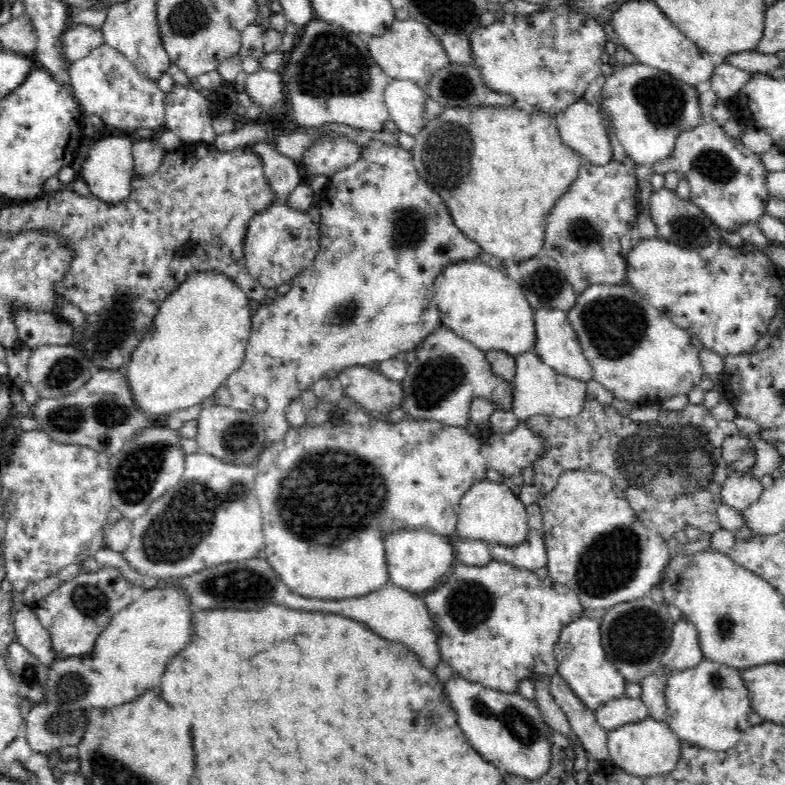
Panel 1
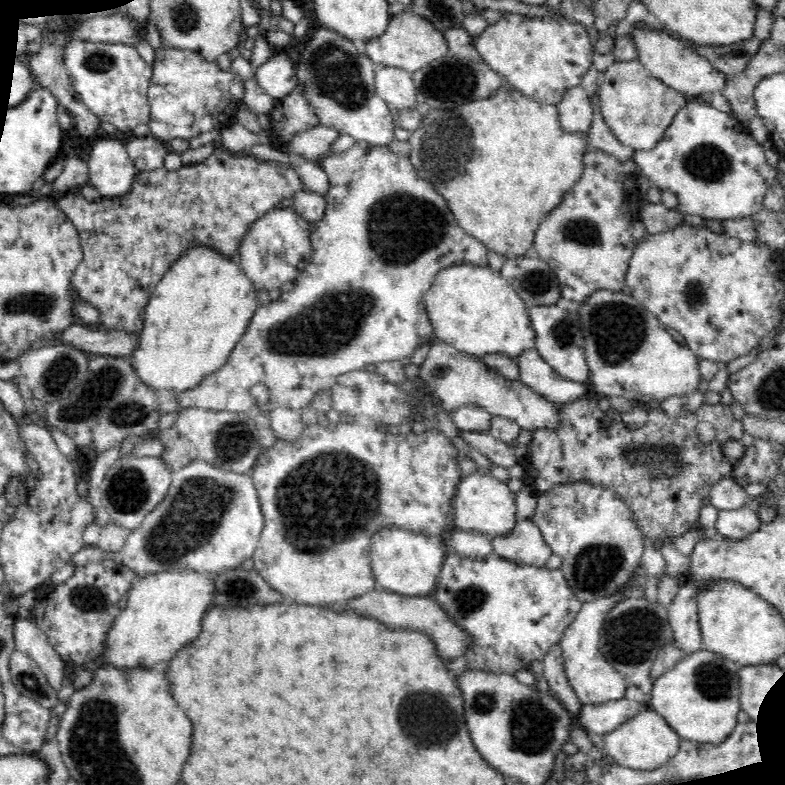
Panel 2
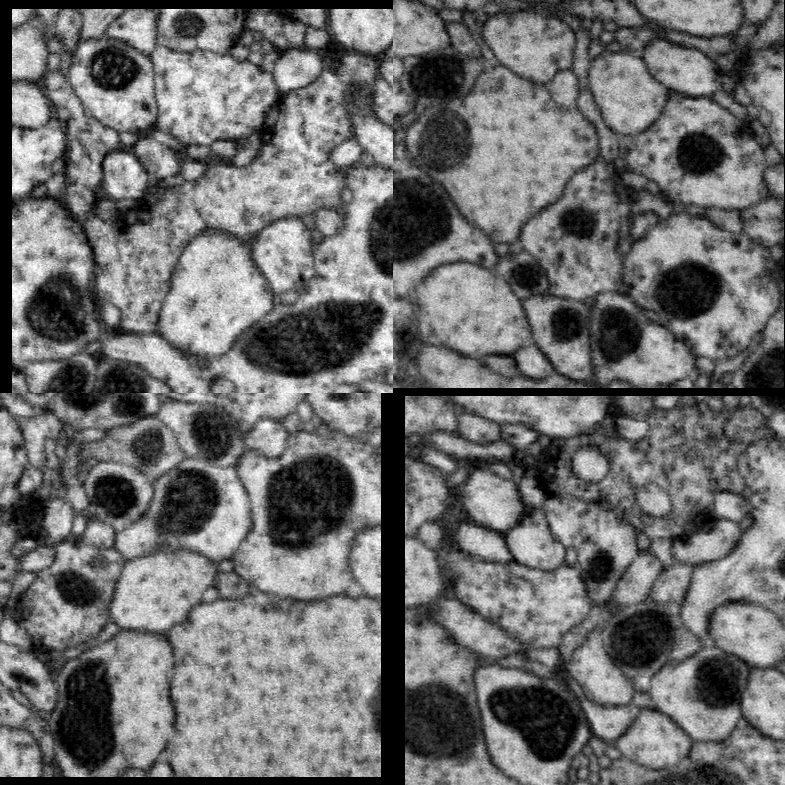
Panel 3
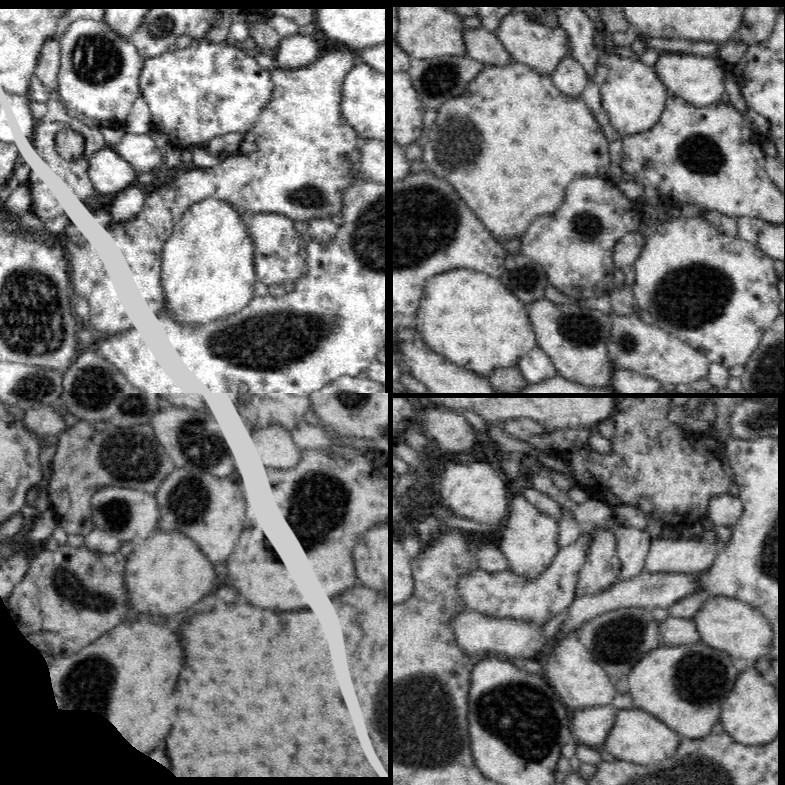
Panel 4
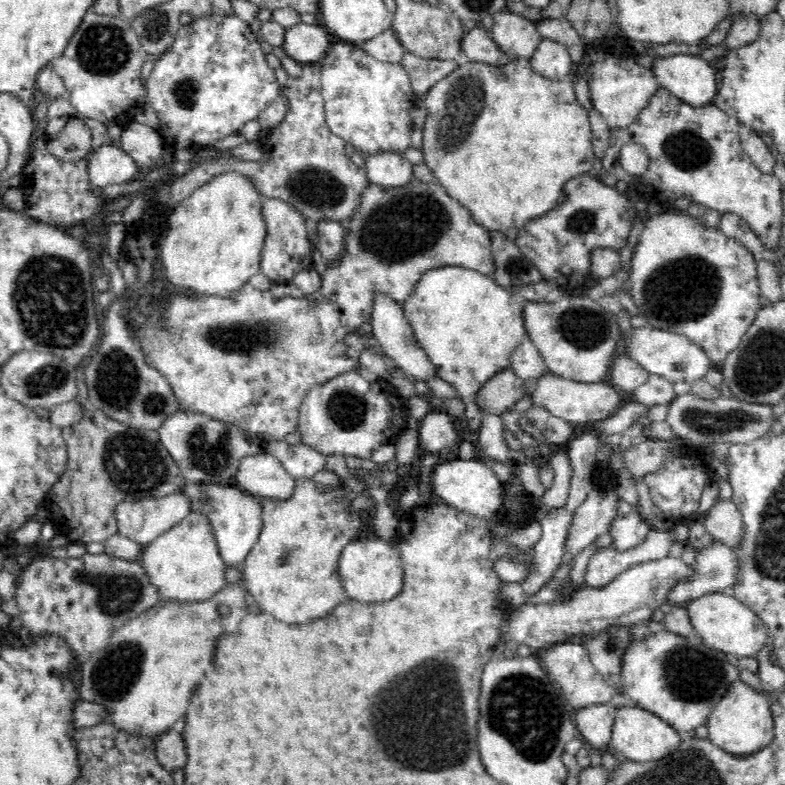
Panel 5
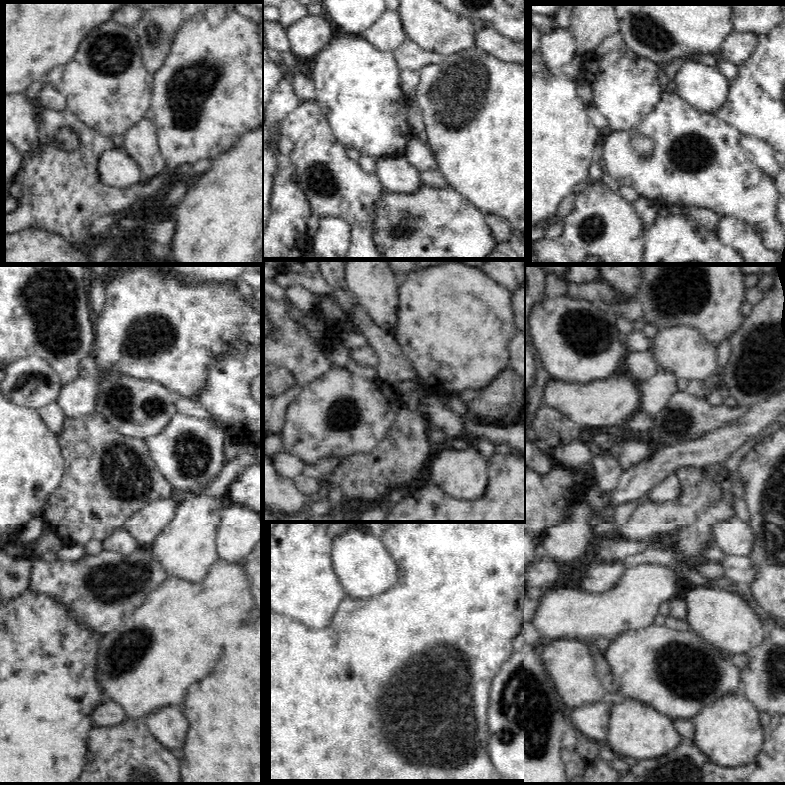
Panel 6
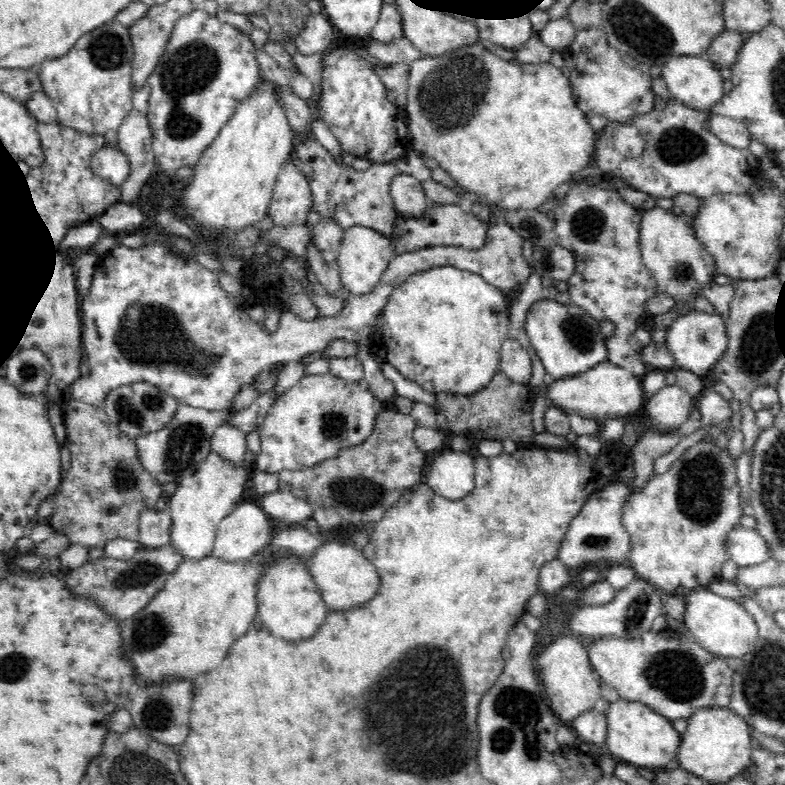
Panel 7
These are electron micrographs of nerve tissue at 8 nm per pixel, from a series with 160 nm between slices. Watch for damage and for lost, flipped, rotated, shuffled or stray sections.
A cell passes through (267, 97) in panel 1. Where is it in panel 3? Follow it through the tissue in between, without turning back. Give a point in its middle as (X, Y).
(297, 69)

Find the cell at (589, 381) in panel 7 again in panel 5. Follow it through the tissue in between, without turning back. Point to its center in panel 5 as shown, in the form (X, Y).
(579, 403)

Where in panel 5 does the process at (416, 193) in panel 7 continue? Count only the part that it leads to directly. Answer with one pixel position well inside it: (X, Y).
(387, 170)

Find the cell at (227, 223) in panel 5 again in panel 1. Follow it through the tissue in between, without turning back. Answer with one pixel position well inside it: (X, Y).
(201, 330)

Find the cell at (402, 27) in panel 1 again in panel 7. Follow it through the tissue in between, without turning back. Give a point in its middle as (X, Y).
(432, 33)

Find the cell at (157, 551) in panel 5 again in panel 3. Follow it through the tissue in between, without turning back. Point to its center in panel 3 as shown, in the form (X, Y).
(159, 590)

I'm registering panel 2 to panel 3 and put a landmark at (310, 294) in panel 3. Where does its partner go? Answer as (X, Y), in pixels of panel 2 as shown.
(298, 286)

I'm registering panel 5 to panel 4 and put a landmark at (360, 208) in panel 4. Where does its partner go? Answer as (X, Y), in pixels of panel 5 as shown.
(362, 203)

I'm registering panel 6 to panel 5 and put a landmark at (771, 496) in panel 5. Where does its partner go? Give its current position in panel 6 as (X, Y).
(773, 501)

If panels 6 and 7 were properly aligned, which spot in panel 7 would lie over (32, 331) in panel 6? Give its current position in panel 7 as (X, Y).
(34, 326)

